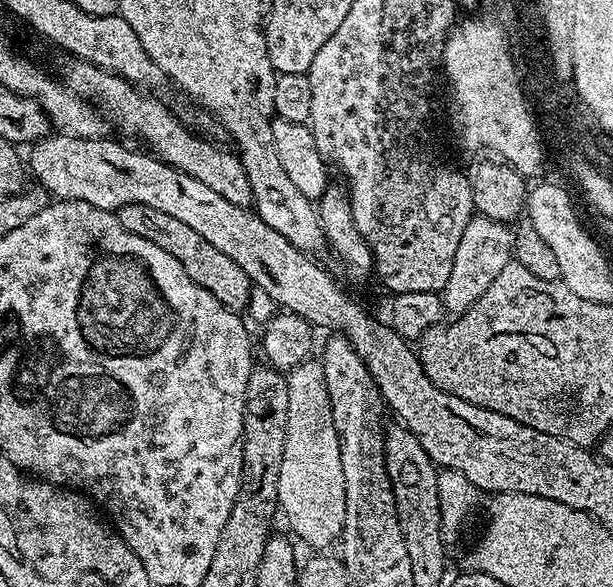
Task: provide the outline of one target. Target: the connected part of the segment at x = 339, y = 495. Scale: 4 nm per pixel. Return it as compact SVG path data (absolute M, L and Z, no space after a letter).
M317 359L305 360L286 376L288 386L288 426L284 438L284 462L280 462L280 492L278 502L281 513L290 522L289 531L299 541L311 544L314 550L326 550L330 543L342 535L344 526L344 470L340 470L340 442L332 422L328 390L322 381L322 365Z

